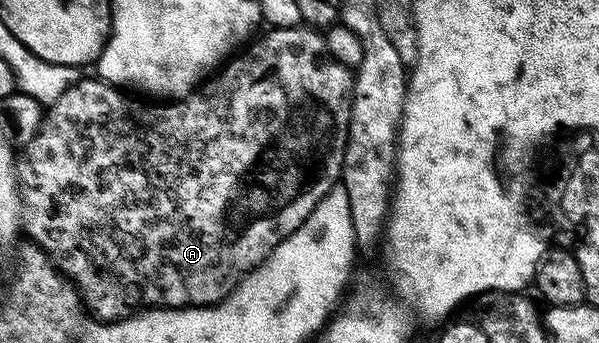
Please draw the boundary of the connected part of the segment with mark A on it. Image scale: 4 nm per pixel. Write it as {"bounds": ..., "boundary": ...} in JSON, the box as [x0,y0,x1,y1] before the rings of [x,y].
{"bounds":[16,25,353,322],"boundary":[[[290,25],[272,27],[267,31],[269,33],[265,37],[258,38],[256,42],[253,40],[247,48],[237,52],[232,69],[228,69],[224,77],[216,77],[216,81],[212,81],[212,85],[208,85],[204,93],[196,93],[192,101],[172,99],[167,103],[160,103],[164,105],[147,105],[144,102],[146,100],[137,99],[125,91],[108,89],[106,81],[95,75],[85,76],[75,81],[54,104],[47,106],[38,135],[34,135],[34,139],[30,139],[30,143],[19,150],[16,158],[16,183],[20,194],[23,236],[31,244],[43,249],[53,265],[76,286],[87,312],[89,309],[96,316],[93,318],[97,322],[119,321],[129,316],[130,311],[140,311],[145,307],[186,309],[211,305],[227,297],[242,275],[260,264],[260,245],[264,251],[271,250],[278,237],[276,232],[280,229],[280,221],[276,216],[299,195],[300,177],[308,181],[312,176],[324,177],[335,169],[337,172],[344,156],[344,142],[348,139],[353,70],[328,54],[324,33],[315,28]]]}

